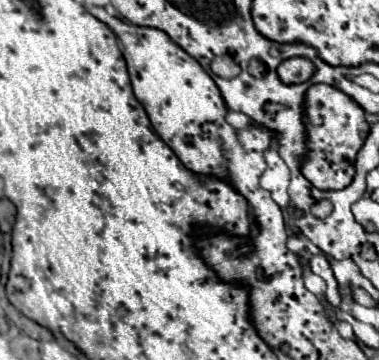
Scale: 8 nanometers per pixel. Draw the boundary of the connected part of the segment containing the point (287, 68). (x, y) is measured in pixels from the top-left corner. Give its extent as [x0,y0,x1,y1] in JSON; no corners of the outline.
[276,58,314,84]

